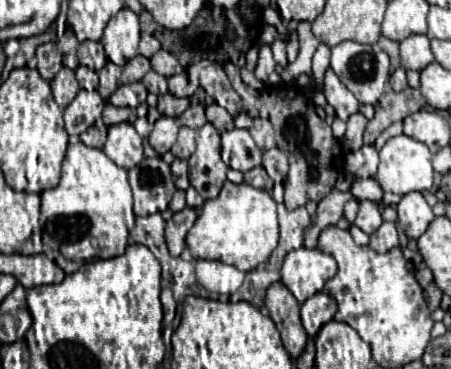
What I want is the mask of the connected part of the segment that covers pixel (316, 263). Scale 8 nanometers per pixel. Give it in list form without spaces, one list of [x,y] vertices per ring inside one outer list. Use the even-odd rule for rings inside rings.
[[[293,249],[281,267],[281,283],[295,295],[295,299],[299,303],[305,303],[311,295],[319,293],[323,289],[323,285],[337,273],[337,263],[331,255],[319,251],[319,249]]]

